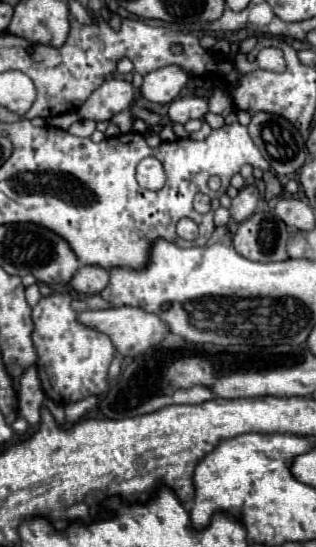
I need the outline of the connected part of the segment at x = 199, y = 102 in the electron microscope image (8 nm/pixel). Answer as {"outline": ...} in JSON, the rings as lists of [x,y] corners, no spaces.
{"outline":[[[188,95],[182,99],[176,99],[168,107],[168,117],[174,123],[186,123],[188,119],[202,119],[208,111],[208,101],[198,95]]]}

